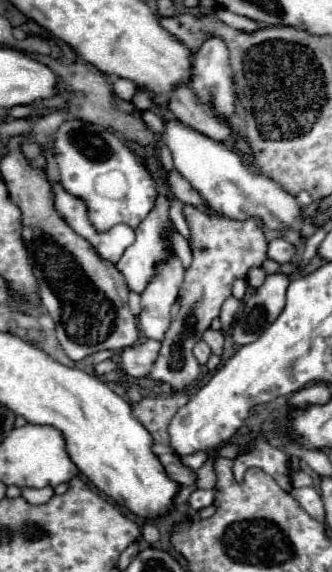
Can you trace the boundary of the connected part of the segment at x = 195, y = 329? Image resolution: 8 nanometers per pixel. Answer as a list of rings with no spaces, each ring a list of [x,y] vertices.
[[[184,205],[184,217],[192,231],[192,265],[186,271],[180,287],[180,311],[172,321],[166,337],[162,339],[160,355],[150,371],[150,377],[160,383],[168,383],[172,391],[184,391],[198,375],[200,365],[192,355],[194,343],[210,327],[212,319],[220,315],[224,299],[232,295],[232,283],[236,277],[246,277],[252,267],[260,267],[266,261],[266,239],[254,219],[232,221],[222,215],[208,215],[192,205]]]

